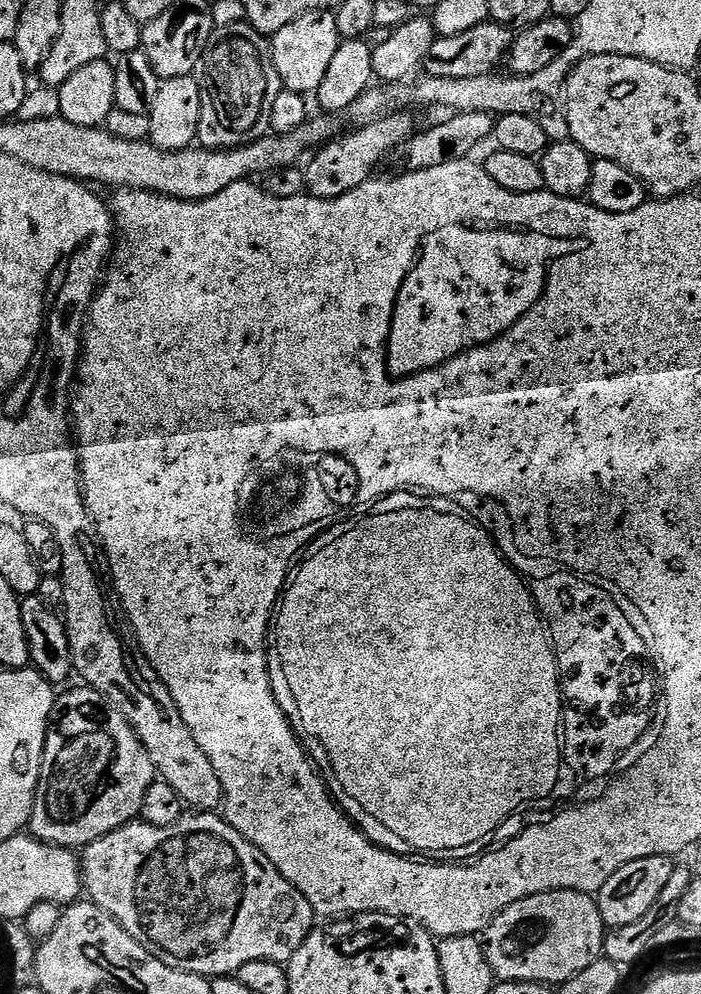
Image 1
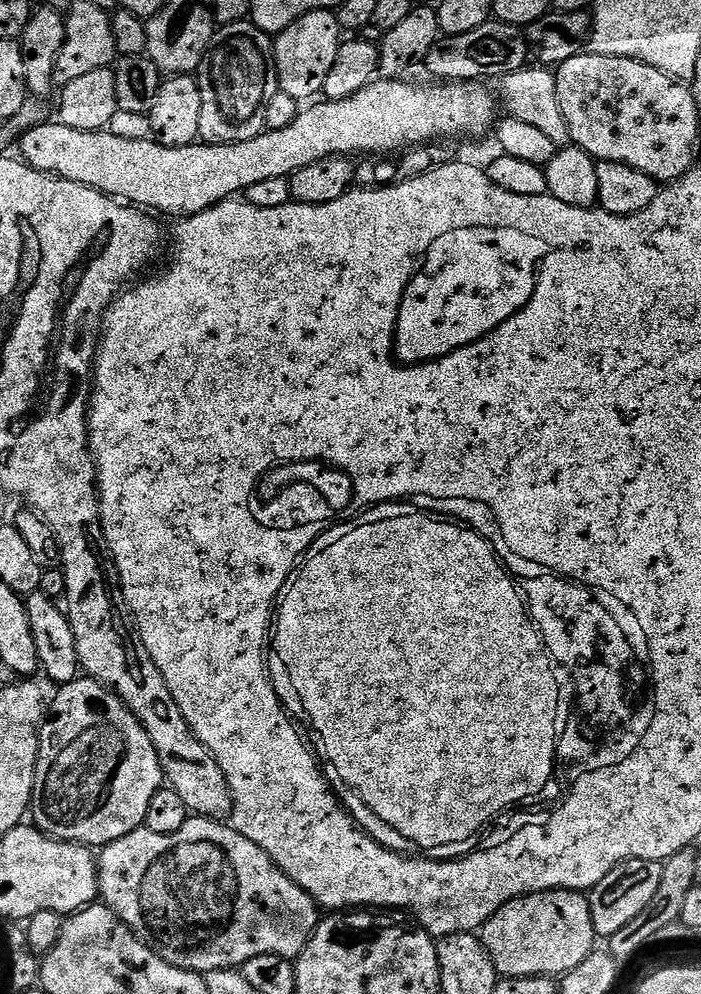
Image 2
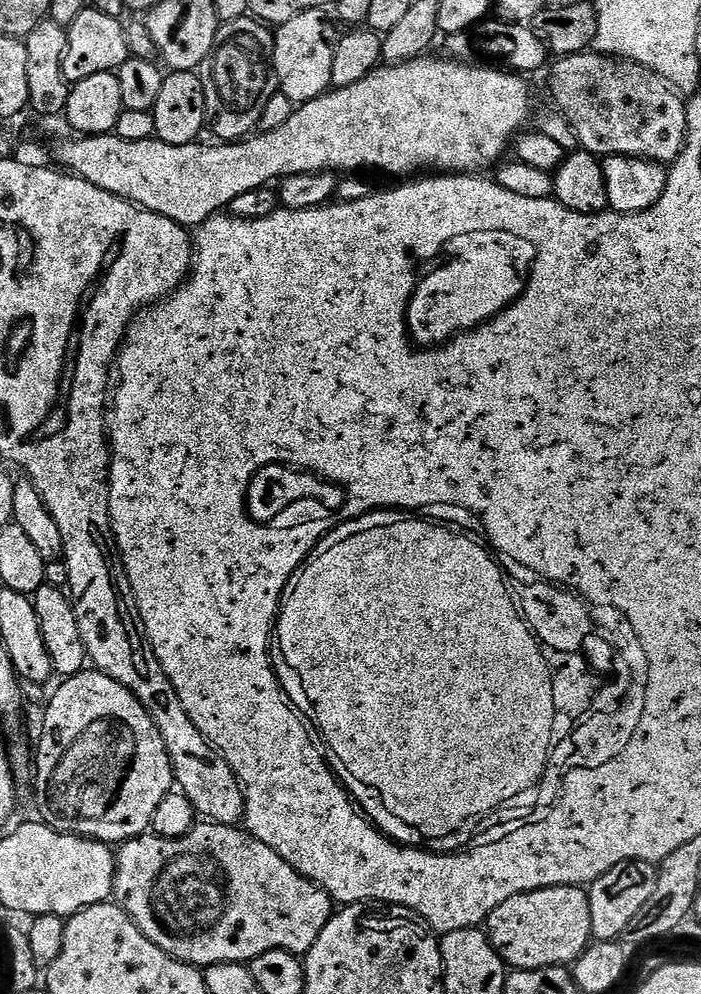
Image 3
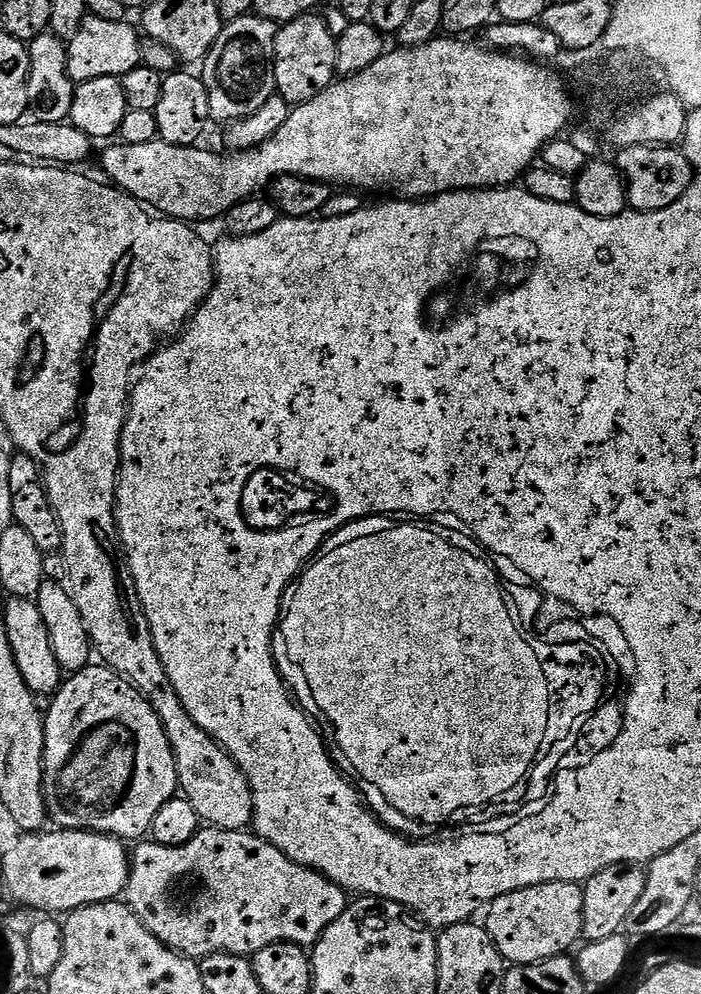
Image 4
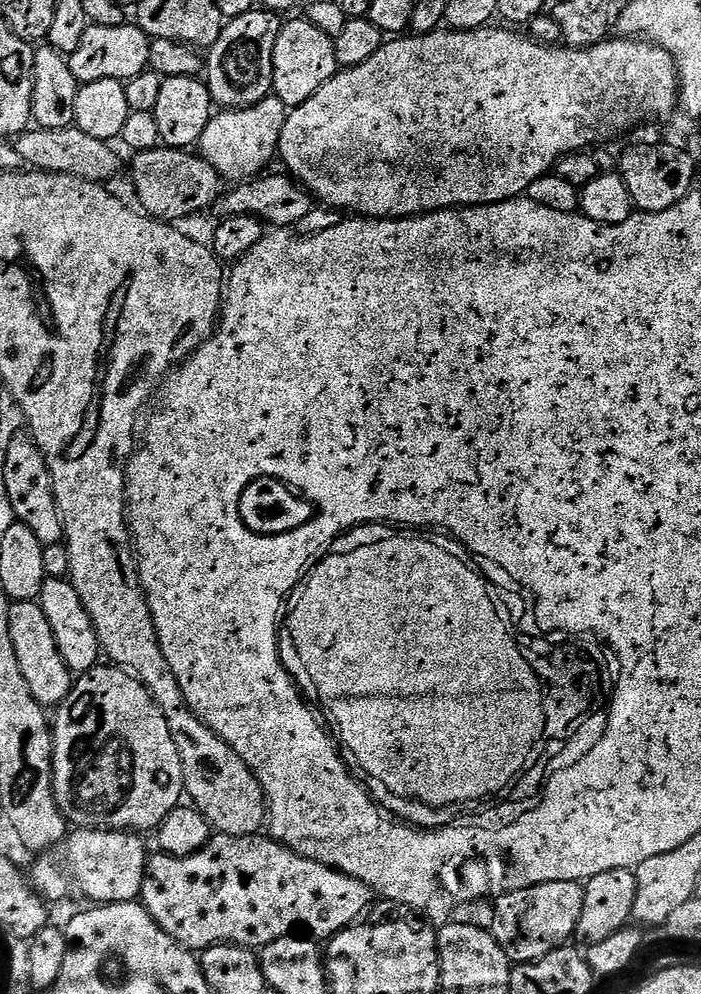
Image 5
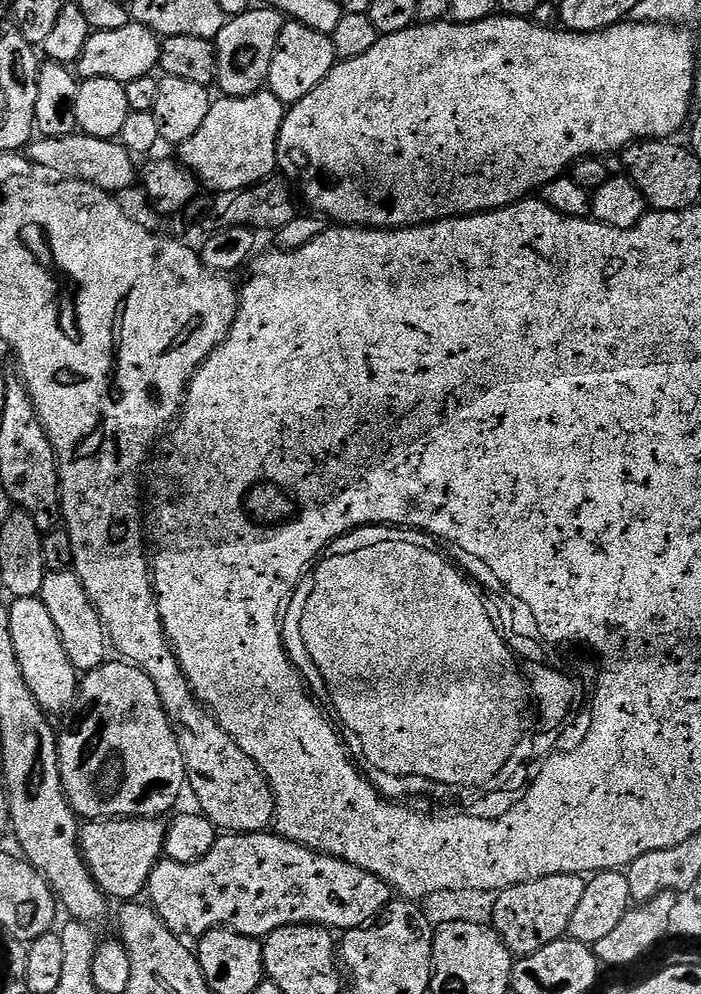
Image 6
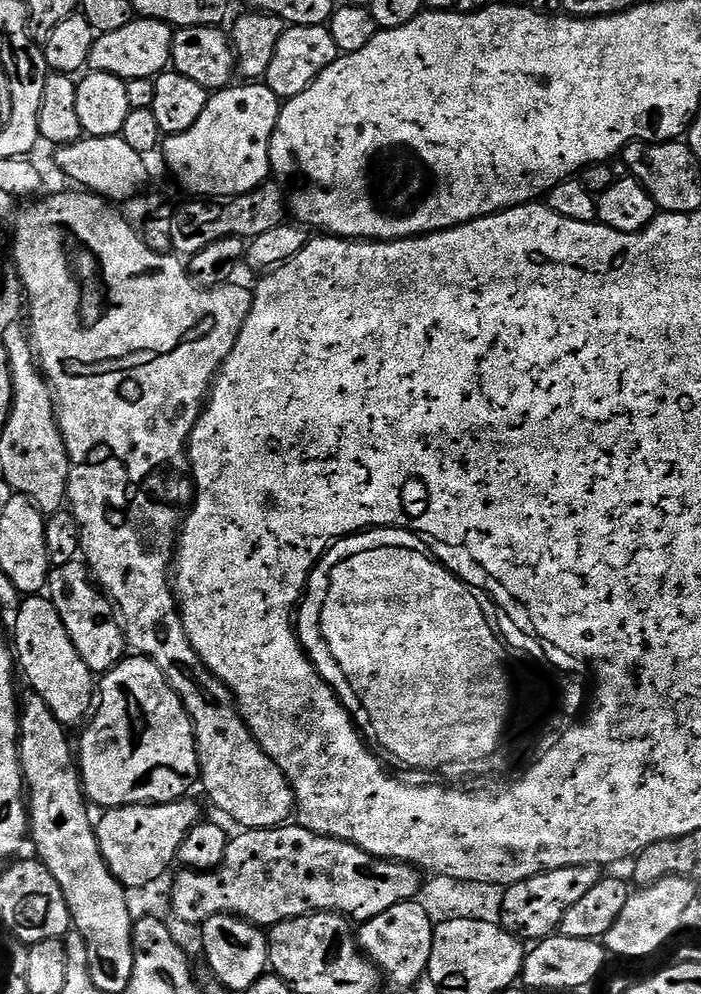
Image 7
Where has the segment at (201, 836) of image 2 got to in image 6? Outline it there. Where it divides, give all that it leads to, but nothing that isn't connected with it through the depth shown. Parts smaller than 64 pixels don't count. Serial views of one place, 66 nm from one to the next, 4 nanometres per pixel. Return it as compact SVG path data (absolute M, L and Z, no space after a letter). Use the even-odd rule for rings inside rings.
M265 830L221 835L210 854L198 862L183 864L161 859L150 874L146 896L153 910L176 936L199 938L215 928L228 928L243 936L263 938L274 930L295 924L318 924L329 930L361 928L376 918L393 899L394 892L387 881L350 862L315 852L313 848Z

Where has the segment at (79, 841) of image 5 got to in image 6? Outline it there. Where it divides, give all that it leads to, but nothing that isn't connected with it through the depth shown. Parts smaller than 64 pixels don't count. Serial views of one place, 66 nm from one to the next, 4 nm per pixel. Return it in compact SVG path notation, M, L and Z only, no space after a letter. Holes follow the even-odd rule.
M150 816L93 820L81 827L80 850L105 896L132 902L147 889L150 874L164 856L165 831L165 821Z

